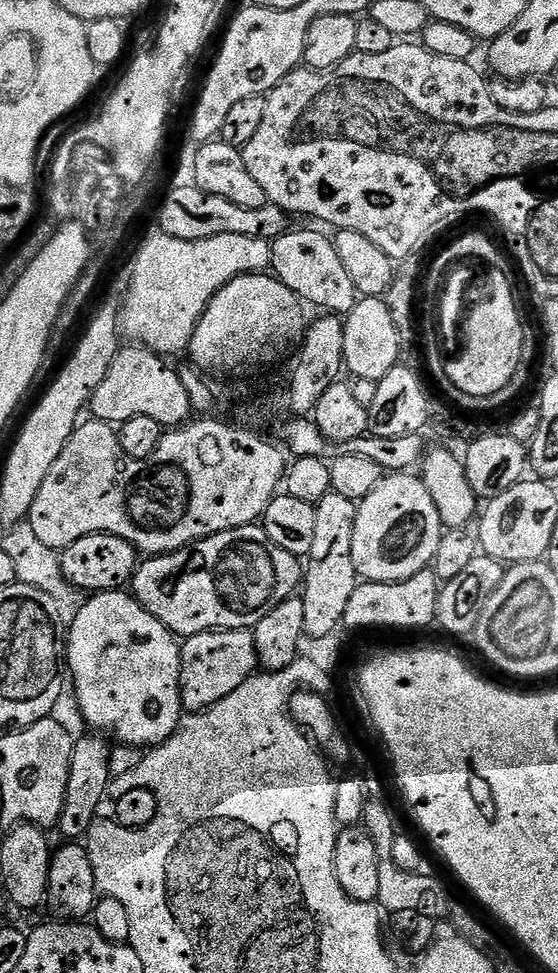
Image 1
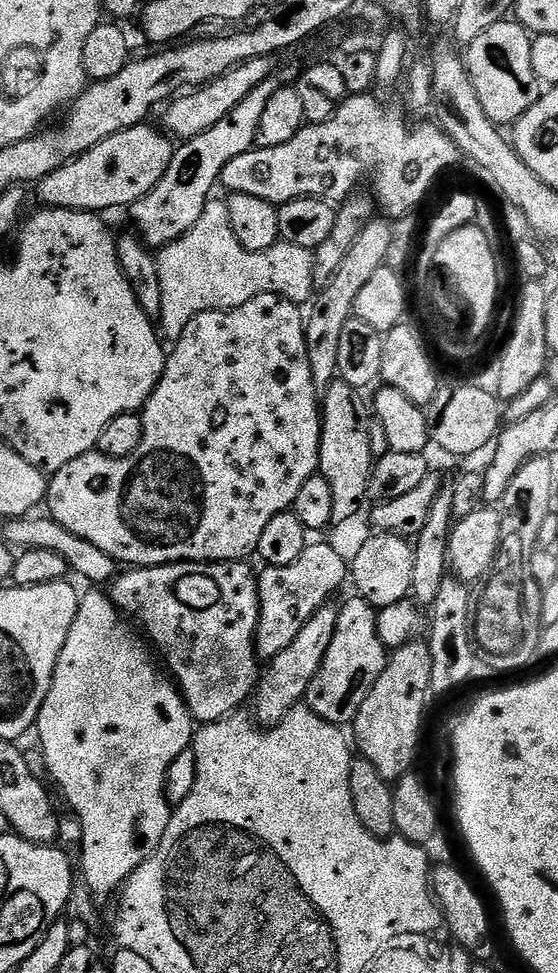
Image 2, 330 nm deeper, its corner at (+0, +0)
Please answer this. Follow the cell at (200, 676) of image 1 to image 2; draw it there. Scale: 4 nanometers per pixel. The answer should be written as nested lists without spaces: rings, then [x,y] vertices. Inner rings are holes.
[[[309,543],[290,566],[265,567],[258,576],[260,586],[260,621],[256,627],[256,654],[261,661],[273,660],[294,638],[314,613],[349,579],[350,564],[332,544]]]

